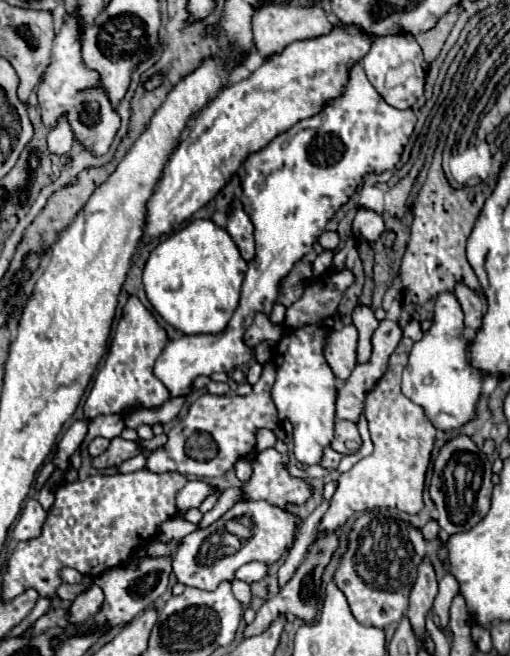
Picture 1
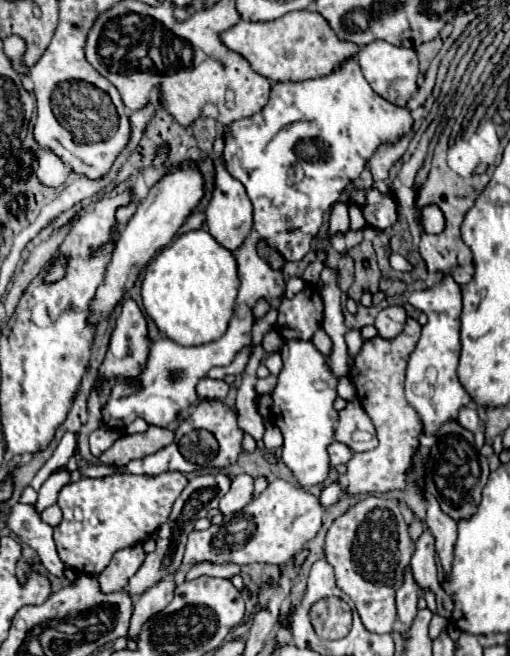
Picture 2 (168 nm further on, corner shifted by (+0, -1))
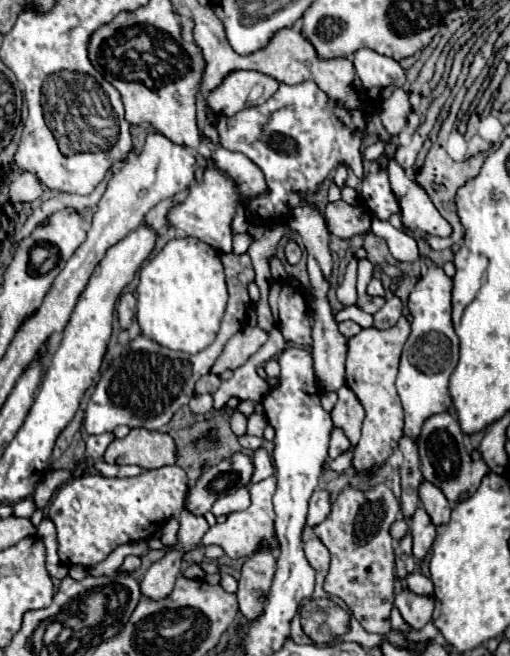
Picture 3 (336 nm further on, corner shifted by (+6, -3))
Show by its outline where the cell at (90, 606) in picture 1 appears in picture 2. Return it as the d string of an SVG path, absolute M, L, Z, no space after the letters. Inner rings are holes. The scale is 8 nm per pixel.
M142 544L118 550L110 562L110 566L98 574L102 592L118 592L128 586L128 580L136 574L136 570L142 566L146 554L142 550Z

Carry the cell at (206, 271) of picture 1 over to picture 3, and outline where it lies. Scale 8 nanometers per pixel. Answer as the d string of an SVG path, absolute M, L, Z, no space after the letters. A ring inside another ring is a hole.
M192 236L170 240L142 266L136 298L136 318L144 336L164 348L198 354L214 342L228 302L220 254Z

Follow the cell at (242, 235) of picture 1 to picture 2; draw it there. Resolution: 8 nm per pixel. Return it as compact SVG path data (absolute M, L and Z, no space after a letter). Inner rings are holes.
M216 134L216 138L214 138L214 190L212 190L210 202L204 210L204 214L206 214L204 226L220 246L224 246L228 250L236 250L252 228L252 204L248 200L248 194L246 194L242 182L228 174L228 170L224 166L222 150L224 150L224 134Z

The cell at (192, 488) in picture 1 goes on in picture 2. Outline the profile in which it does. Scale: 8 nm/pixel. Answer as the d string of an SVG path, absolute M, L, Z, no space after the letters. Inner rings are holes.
M218 472L218 474L202 474L202 476L196 476L188 482L188 486L184 488L184 492L178 496L178 500L174 502L174 508L172 508L172 514L168 516L168 522L164 522L164 526L160 526L158 530L158 538L156 538L156 550L152 554L146 556L146 562L142 564L142 568L130 578L126 590L136 596L136 594L142 594L144 590L148 590L150 586L154 586L156 582L164 580L164 578L170 578L176 568L180 566L182 562L182 554L184 554L184 546L186 546L186 538L188 534L194 530L194 524L196 520L204 518L210 510L216 510L218 508L218 502L220 498L230 490L230 482L232 478L224 472Z

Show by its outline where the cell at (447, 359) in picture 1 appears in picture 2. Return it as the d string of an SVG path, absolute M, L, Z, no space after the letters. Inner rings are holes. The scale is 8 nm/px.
M446 274L438 284L426 290L414 290L408 302L422 310L428 316L428 322L422 326L420 340L410 354L406 368L406 400L416 410L424 434L435 435L438 428L454 420L462 406L470 404L470 396L462 388L456 376L456 366L460 358L460 312L462 296L460 286L450 274Z

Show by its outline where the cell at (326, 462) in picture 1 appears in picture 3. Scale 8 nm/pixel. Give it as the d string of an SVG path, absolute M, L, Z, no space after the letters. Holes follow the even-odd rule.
M334 428L332 430L332 436L330 436L330 450L328 450L330 458L338 458L340 454L348 452L350 448L352 448L352 444L346 440L344 432L340 428Z

